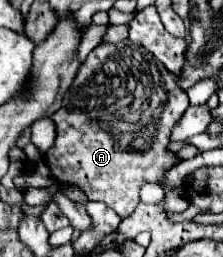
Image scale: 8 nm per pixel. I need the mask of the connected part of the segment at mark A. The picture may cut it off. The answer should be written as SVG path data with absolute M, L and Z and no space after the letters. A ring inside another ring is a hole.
M124 39L124 41L116 43L116 45L110 45L110 43L98 45L98 47L88 55L88 59L80 65L80 69L78 69L78 73L76 73L76 77L74 77L74 81L72 81L72 87L70 87L70 89L66 91L66 95L64 95L62 107L52 115L52 121L56 123L56 143L46 151L44 159L46 159L48 169L50 169L50 173L52 173L52 177L54 177L56 181L66 183L66 185L76 185L76 187L80 187L80 189L86 193L86 197L88 197L90 201L102 201L102 203L106 203L110 209L114 209L120 217L128 217L128 215L136 209L136 205L140 203L140 197L138 197L138 195L140 195L140 187L142 187L144 183L158 183L170 167L174 167L174 165L178 165L178 163L182 161L178 153L168 151L168 145L170 145L172 129L174 129L174 125L180 121L180 117L184 115L186 109L188 109L188 95L186 95L186 91L180 89L180 85L176 83L176 77L174 77L152 53L146 53L144 47L140 47L140 45L136 45L136 43L128 43L128 39ZM128 85L136 85L136 97L128 91Z

